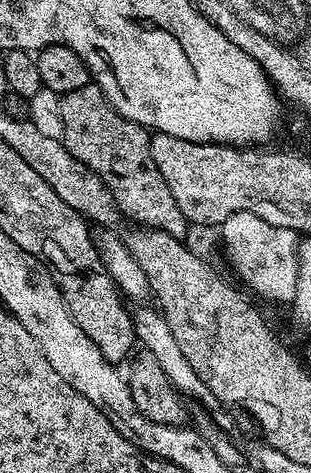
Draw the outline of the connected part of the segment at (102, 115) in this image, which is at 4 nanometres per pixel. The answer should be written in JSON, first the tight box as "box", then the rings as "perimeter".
{"box":[61,83,187,234],"perimeter":[[[96,83],[64,94],[61,106],[65,120],[63,140],[67,151],[91,167],[99,179],[103,179],[122,214],[130,217],[133,220],[130,222],[138,226],[180,234],[180,229],[186,228],[187,222],[171,195],[171,187],[167,187],[159,167],[155,167],[149,146],[150,130],[144,125],[128,121],[114,105],[105,100],[105,94]]]}

